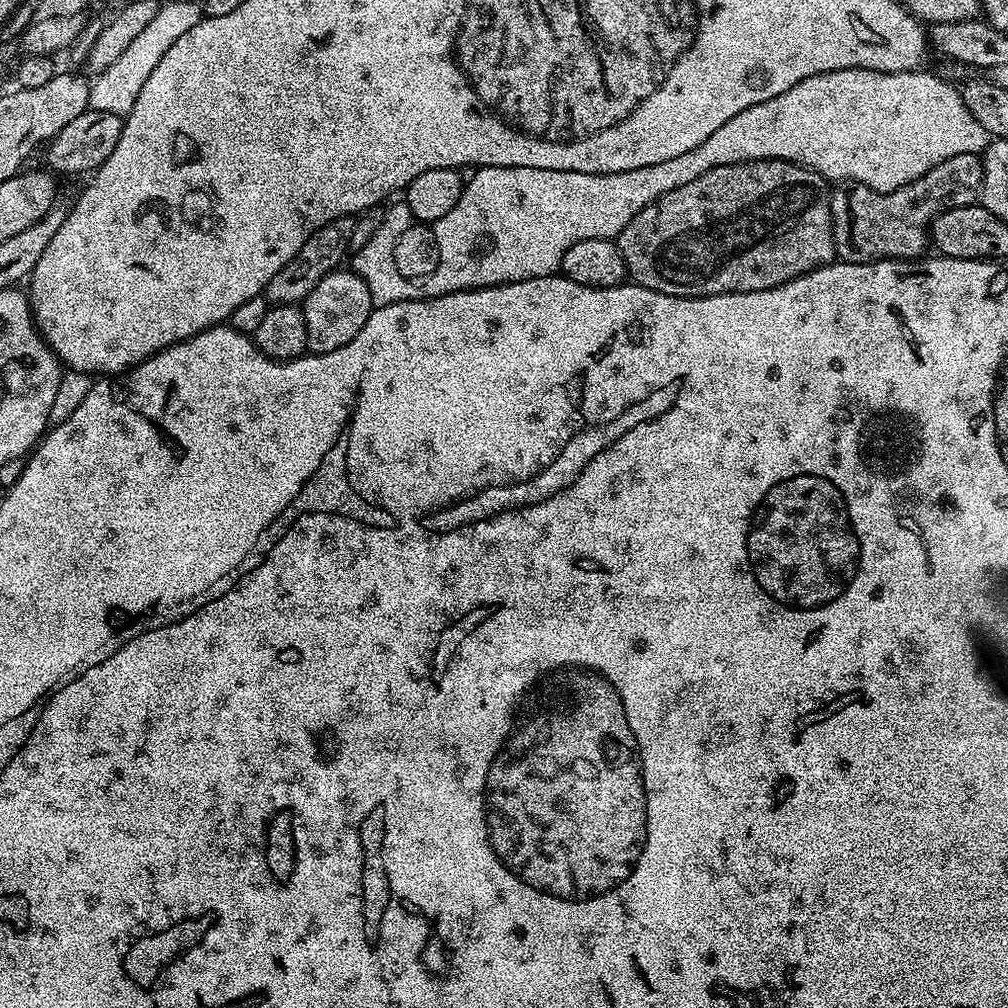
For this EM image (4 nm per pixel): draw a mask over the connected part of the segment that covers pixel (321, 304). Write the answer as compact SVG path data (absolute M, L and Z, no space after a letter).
M337 270L326 274L314 290L302 301L306 318L306 346L312 354L326 354L346 346L366 326L366 318L370 318L373 310L370 298L370 286L366 286L363 278L354 270Z

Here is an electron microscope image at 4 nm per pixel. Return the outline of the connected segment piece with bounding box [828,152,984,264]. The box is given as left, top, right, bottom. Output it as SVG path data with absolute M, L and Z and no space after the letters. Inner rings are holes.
M975 152L970 154L958 154L954 158L946 158L946 162L942 162L938 166L934 166L934 170L930 170L922 178L918 178L914 182L910 182L906 186L902 186L893 192L875 192L870 190L870 186L865 184L854 184L851 182L840 182L831 189L828 202L832 211L832 237L836 243L837 257L846 264L872 264L875 260L914 260L925 255L924 247L927 249L930 244L930 229L932 221L940 212L944 212L948 208L961 208L967 204L975 204L980 199L980 187L982 186L982 174L984 173L984 161Z

